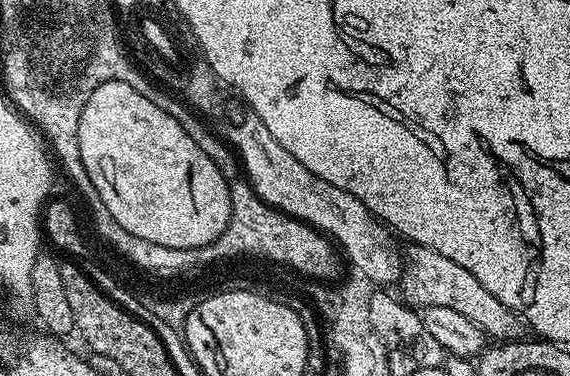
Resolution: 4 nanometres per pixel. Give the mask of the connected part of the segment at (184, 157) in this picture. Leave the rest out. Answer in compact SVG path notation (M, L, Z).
M108 80L96 88L76 125L82 166L90 174L94 190L106 202L106 210L110 210L122 230L158 246L183 250L207 249L226 230L232 213L230 181L174 118L141 96L134 86L126 86L121 80Z

